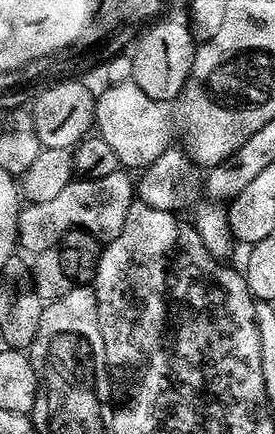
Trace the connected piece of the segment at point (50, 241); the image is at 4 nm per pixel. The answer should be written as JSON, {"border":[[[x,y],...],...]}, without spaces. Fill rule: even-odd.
{"border":[[[118,169],[114,173],[110,173],[110,177],[102,177],[101,179],[80,177],[68,183],[66,189],[62,189],[62,193],[58,193],[58,197],[54,197],[50,201],[28,203],[21,206],[20,216],[16,222],[16,237],[19,246],[21,248],[25,247],[28,253],[50,250],[59,244],[60,239],[67,231],[75,231],[77,229],[89,231],[101,241],[118,237],[118,233],[122,233],[122,225],[126,221],[126,213],[130,213],[130,205],[134,202],[134,179],[131,179],[127,174],[131,175],[127,170]]]}

